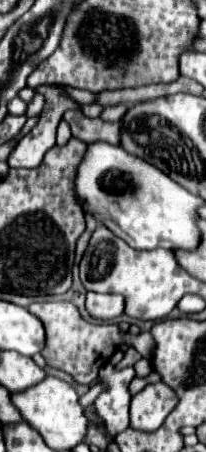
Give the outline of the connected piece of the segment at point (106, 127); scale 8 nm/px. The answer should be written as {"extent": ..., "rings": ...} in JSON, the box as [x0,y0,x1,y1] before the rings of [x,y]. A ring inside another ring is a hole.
{"extent":[63,111,121,145],"rings":[[[67,111],[63,119],[69,123],[73,137],[81,139],[83,143],[107,141],[111,145],[119,145],[119,127],[121,123],[109,123],[103,119],[89,119],[81,111]]]}

